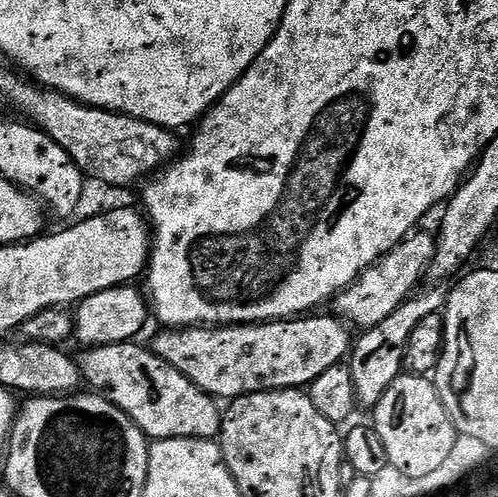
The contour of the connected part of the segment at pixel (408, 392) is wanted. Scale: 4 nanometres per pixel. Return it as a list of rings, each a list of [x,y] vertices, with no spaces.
[[[402,373],[387,388],[383,400],[372,411],[371,424],[387,447],[387,460],[406,476],[419,477],[435,472],[455,447],[457,426],[451,420],[436,385],[420,374]]]

